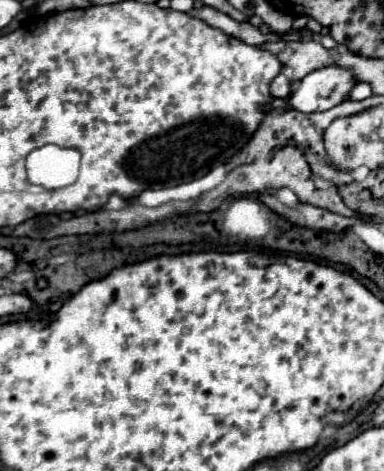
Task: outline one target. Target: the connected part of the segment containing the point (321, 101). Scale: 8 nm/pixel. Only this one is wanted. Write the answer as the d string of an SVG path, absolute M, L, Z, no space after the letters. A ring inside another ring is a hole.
M329 64L305 76L291 92L291 106L299 112L321 112L345 102L355 86L353 72L339 64Z

